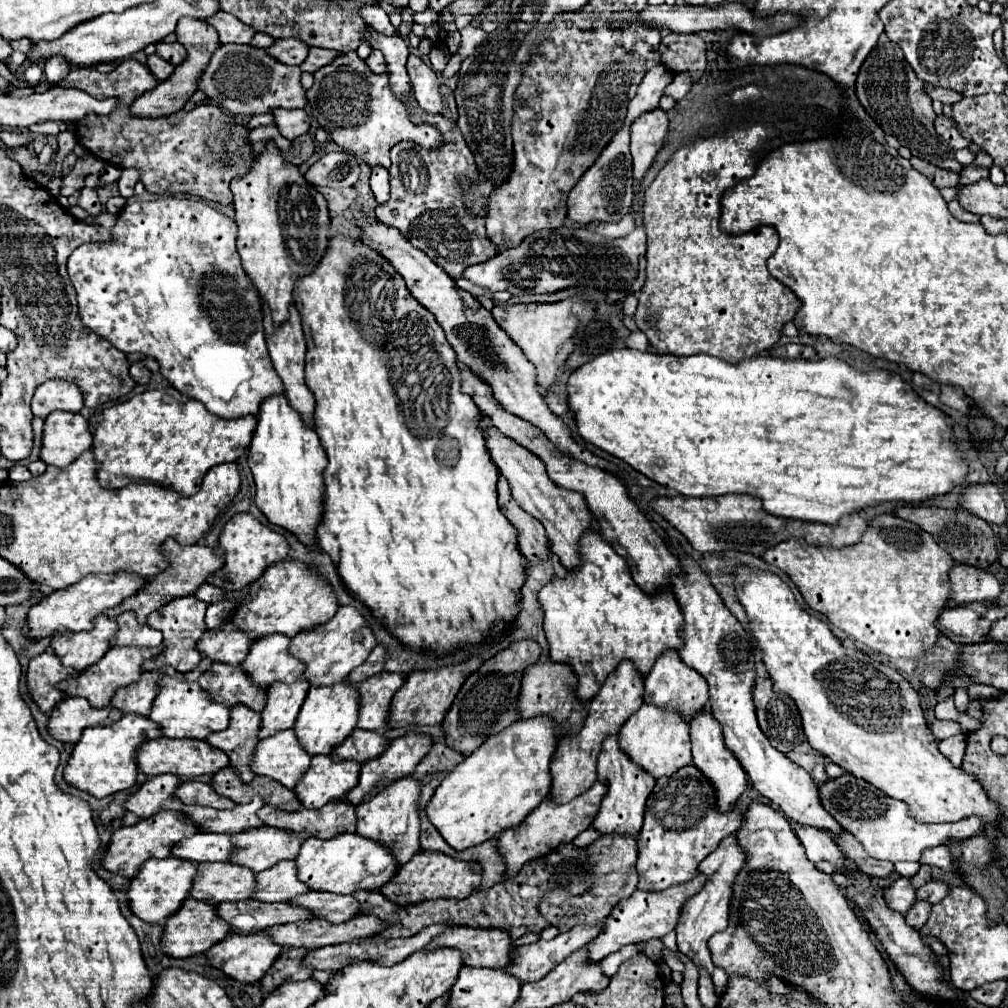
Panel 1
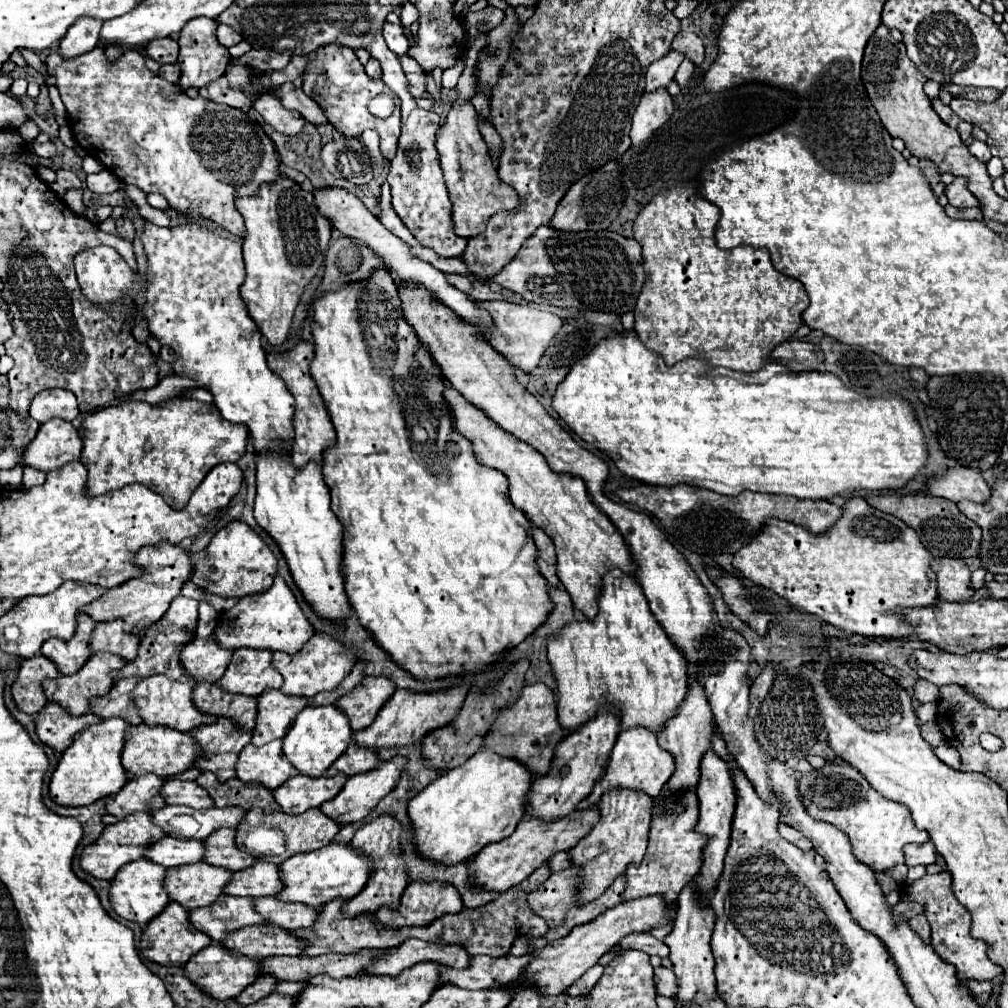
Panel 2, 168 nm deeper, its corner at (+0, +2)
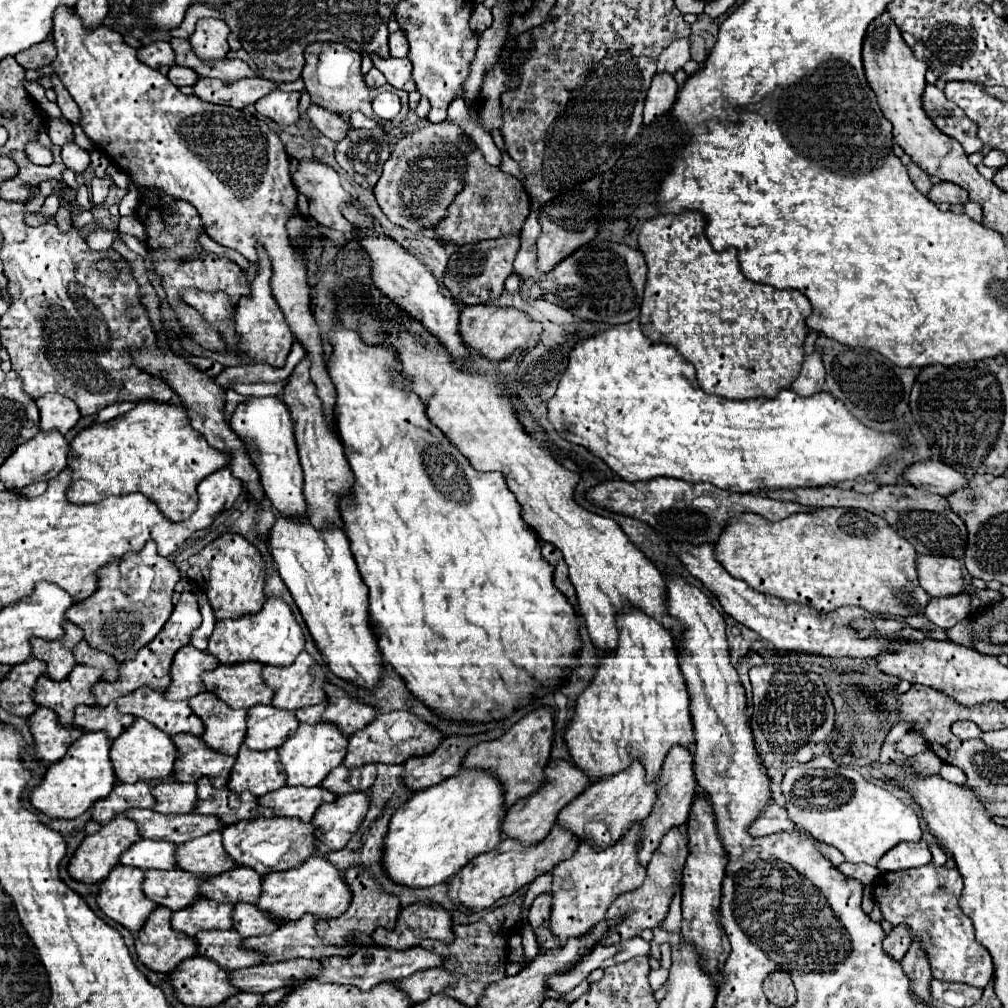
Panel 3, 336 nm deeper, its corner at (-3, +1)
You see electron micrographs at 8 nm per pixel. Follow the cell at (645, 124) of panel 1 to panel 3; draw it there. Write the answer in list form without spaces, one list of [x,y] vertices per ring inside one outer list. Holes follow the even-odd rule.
[[[655,74],[651,88],[647,92],[647,98],[645,98],[643,124],[649,126],[657,118],[667,114],[677,100],[677,92],[679,92],[679,86],[671,74]]]

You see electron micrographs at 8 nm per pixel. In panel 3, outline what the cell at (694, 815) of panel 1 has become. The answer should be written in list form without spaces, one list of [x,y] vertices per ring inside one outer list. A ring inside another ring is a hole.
[[[675,826],[675,828],[671,828],[663,836],[659,848],[653,852],[653,858],[647,864],[647,878],[645,878],[645,882],[639,888],[635,888],[635,890],[621,894],[611,904],[611,908],[607,910],[607,916],[605,918],[627,916],[629,914],[629,920],[623,920],[621,924],[617,924],[617,928],[613,928],[613,932],[609,932],[609,940],[605,940],[605,944],[617,944],[621,940],[639,936],[641,930],[645,930],[645,928],[659,926],[659,922],[667,916],[667,910],[669,910],[669,904],[671,904],[673,896],[681,890],[681,868],[683,868],[687,856],[689,856],[687,838],[683,836],[681,828]]]

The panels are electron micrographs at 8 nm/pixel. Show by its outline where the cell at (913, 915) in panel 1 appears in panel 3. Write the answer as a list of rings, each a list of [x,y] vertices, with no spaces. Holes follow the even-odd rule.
[[[919,940],[911,942],[907,954],[901,960],[901,966],[903,966],[905,974],[913,980],[913,988],[915,988],[917,996],[921,996],[929,1004],[931,1002],[929,984],[933,980],[933,974],[931,974],[931,966],[929,966],[929,956],[923,950],[923,946],[921,946]]]

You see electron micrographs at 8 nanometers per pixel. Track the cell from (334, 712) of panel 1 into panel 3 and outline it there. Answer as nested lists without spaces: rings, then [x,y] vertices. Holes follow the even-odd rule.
[[[317,722],[317,724],[299,724],[297,732],[285,740],[285,744],[279,748],[279,758],[283,764],[283,770],[287,774],[289,786],[319,786],[323,778],[337,768],[347,752],[347,738],[333,722]]]

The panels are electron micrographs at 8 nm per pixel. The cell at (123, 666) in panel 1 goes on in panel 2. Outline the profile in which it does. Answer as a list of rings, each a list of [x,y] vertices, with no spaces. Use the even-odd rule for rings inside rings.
[[[96,653],[92,655],[86,665],[68,677],[56,677],[56,679],[44,679],[42,687],[44,687],[44,695],[48,701],[54,701],[58,705],[62,705],[66,711],[70,711],[70,715],[86,715],[90,713],[90,697],[94,695],[106,695],[112,687],[112,671],[118,671],[124,667],[124,661],[118,655],[110,655],[110,653]]]

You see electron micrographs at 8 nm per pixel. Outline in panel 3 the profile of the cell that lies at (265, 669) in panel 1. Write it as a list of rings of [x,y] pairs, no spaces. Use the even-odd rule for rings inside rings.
[[[239,662],[217,666],[213,672],[205,672],[203,682],[209,692],[215,692],[231,708],[251,708],[255,704],[269,704],[273,700],[273,688],[265,684],[261,676],[261,662]]]

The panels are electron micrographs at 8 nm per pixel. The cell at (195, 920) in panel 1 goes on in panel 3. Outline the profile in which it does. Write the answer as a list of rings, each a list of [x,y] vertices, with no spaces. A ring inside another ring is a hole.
[[[159,906],[139,930],[135,940],[137,958],[155,972],[173,972],[179,962],[197,956],[195,938],[171,928],[173,910]]]

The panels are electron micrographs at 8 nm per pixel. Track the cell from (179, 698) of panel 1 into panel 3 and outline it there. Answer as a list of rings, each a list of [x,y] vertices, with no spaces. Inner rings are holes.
[[[141,686],[135,692],[119,698],[117,706],[121,712],[129,712],[135,718],[145,718],[169,736],[175,736],[179,732],[201,736],[205,732],[201,718],[193,714],[185,700],[173,702],[165,696],[163,690],[151,686]]]

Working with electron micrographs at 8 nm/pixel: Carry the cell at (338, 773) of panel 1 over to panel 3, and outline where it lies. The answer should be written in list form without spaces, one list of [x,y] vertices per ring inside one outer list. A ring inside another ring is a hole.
[[[283,786],[275,792],[269,792],[259,798],[259,804],[273,808],[275,816],[293,816],[305,822],[311,822],[317,808],[325,802],[333,802],[335,792],[323,786]]]

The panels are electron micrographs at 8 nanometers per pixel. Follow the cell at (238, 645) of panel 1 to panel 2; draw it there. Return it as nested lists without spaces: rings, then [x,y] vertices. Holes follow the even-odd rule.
[[[212,637],[208,639],[192,639],[182,649],[182,667],[186,667],[186,675],[196,683],[206,679],[208,683],[218,681],[232,657],[232,651],[222,649]]]

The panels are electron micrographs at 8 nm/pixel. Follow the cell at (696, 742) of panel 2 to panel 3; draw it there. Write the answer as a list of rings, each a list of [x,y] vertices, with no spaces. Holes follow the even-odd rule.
[[[673,746],[665,760],[663,760],[663,768],[661,768],[661,792],[657,798],[657,804],[653,806],[653,812],[641,822],[641,864],[647,864],[651,860],[651,852],[657,848],[657,844],[661,842],[663,834],[679,824],[687,822],[693,798],[697,794],[697,778],[695,778],[695,764],[693,764],[693,754],[689,752],[687,746]]]

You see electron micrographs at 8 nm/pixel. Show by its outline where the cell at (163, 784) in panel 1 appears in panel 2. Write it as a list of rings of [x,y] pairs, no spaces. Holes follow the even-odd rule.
[[[146,773],[142,777],[130,779],[116,795],[106,799],[106,811],[118,819],[134,813],[134,811],[154,811],[164,807],[164,799],[160,795],[164,779],[158,775]]]

